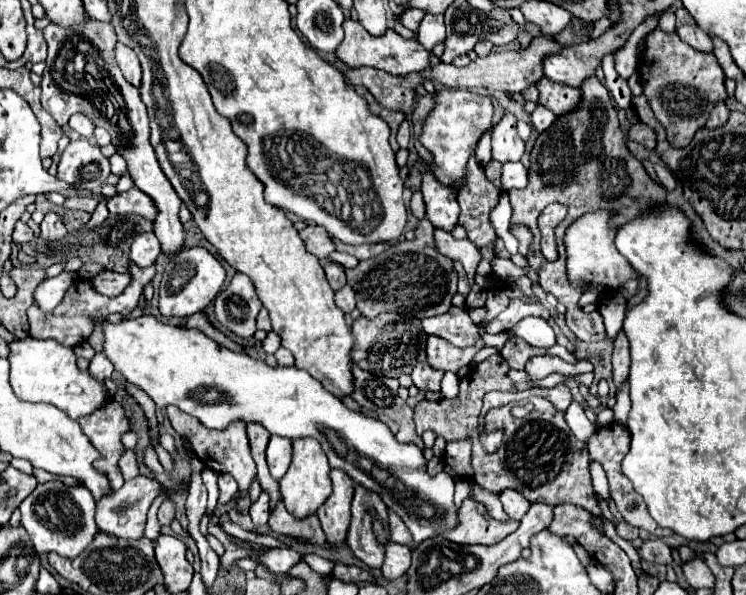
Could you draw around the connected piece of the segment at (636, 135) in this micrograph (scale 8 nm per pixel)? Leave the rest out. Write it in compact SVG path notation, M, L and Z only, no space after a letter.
M644 122L634 124L634 126L630 128L628 136L630 136L630 140L640 142L640 144L646 146L648 150L654 150L654 148L656 148L656 132L654 132L650 126L646 126Z

